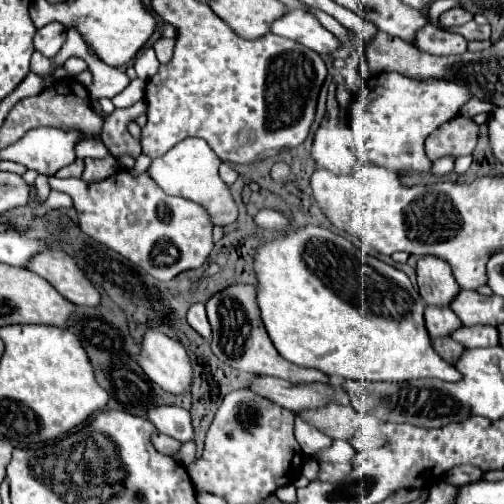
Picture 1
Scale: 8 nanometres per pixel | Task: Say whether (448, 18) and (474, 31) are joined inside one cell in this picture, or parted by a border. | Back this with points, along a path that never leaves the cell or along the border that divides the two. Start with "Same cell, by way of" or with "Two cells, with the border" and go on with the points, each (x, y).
Two cells, with the border (443, 28), (463, 26), (464, 24), (470, 22), (470, 20), (474, 19)

